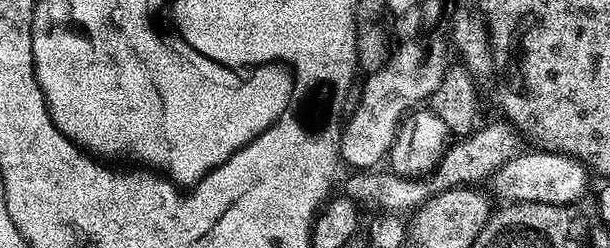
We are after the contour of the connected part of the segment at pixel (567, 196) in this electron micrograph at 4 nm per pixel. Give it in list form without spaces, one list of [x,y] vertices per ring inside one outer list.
[[[534,149],[532,153],[524,151],[507,161],[499,171],[493,174],[492,184],[494,183],[495,191],[504,197],[503,200],[512,203],[538,201],[551,205],[569,205],[579,202],[578,199],[583,195],[586,189],[586,173],[588,174],[588,171],[584,163],[577,161],[575,157],[555,151]]]

